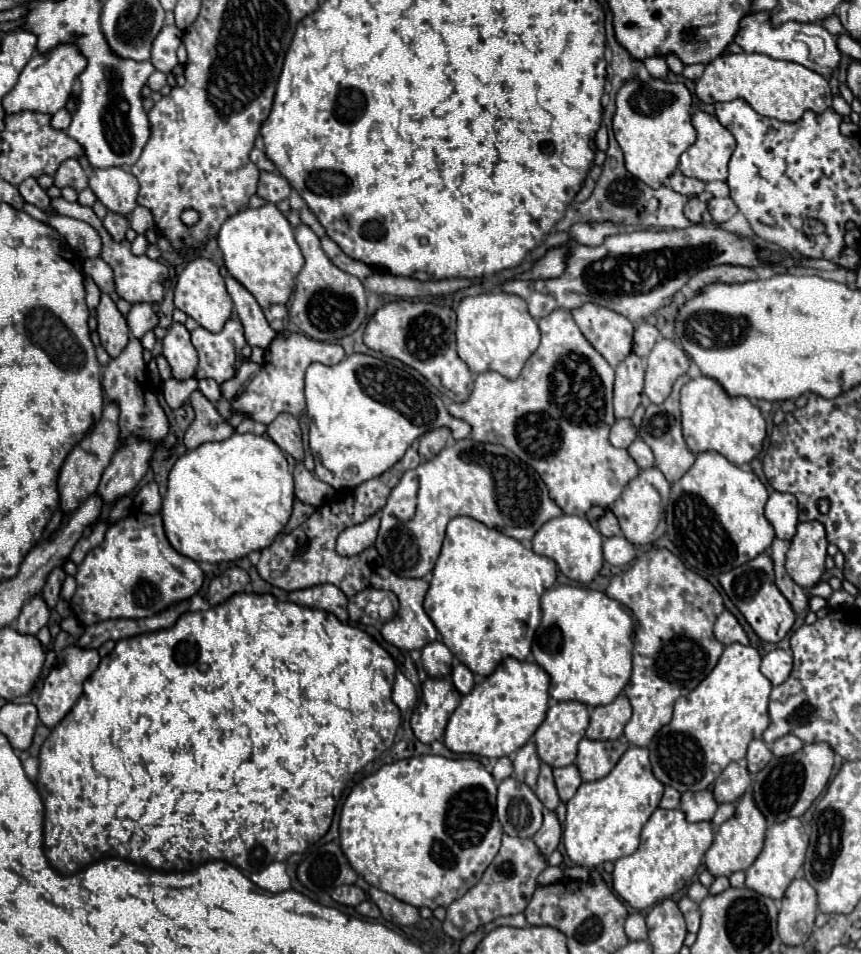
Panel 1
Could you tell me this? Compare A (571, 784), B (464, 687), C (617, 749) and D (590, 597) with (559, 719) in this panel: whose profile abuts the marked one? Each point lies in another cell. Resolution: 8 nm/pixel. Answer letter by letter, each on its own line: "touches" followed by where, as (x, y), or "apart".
A: touches (562, 766)
B: apart
C: touches (577, 749)
D: touches (573, 700)

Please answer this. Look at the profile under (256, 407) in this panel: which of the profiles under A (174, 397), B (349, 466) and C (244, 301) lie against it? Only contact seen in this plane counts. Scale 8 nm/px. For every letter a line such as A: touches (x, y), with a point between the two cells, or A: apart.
A: apart
B: touches (304, 377)
C: touches (270, 342)

